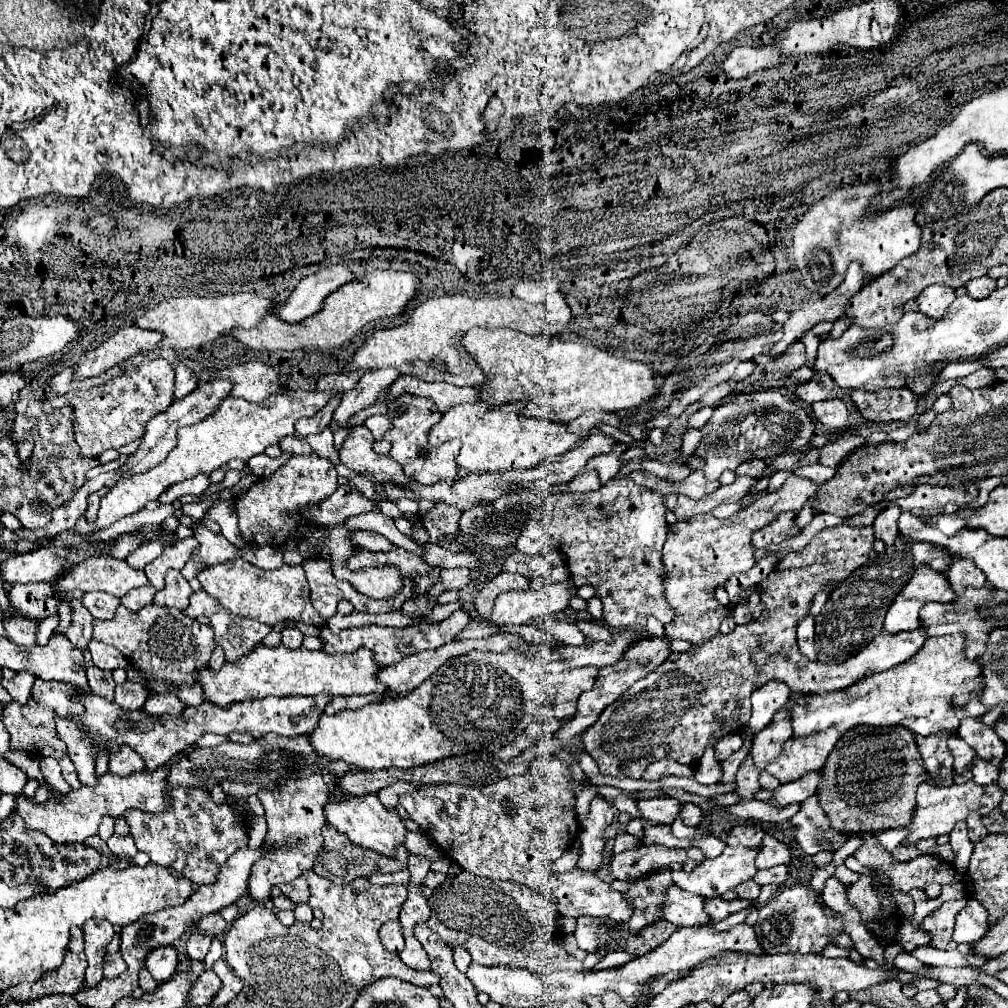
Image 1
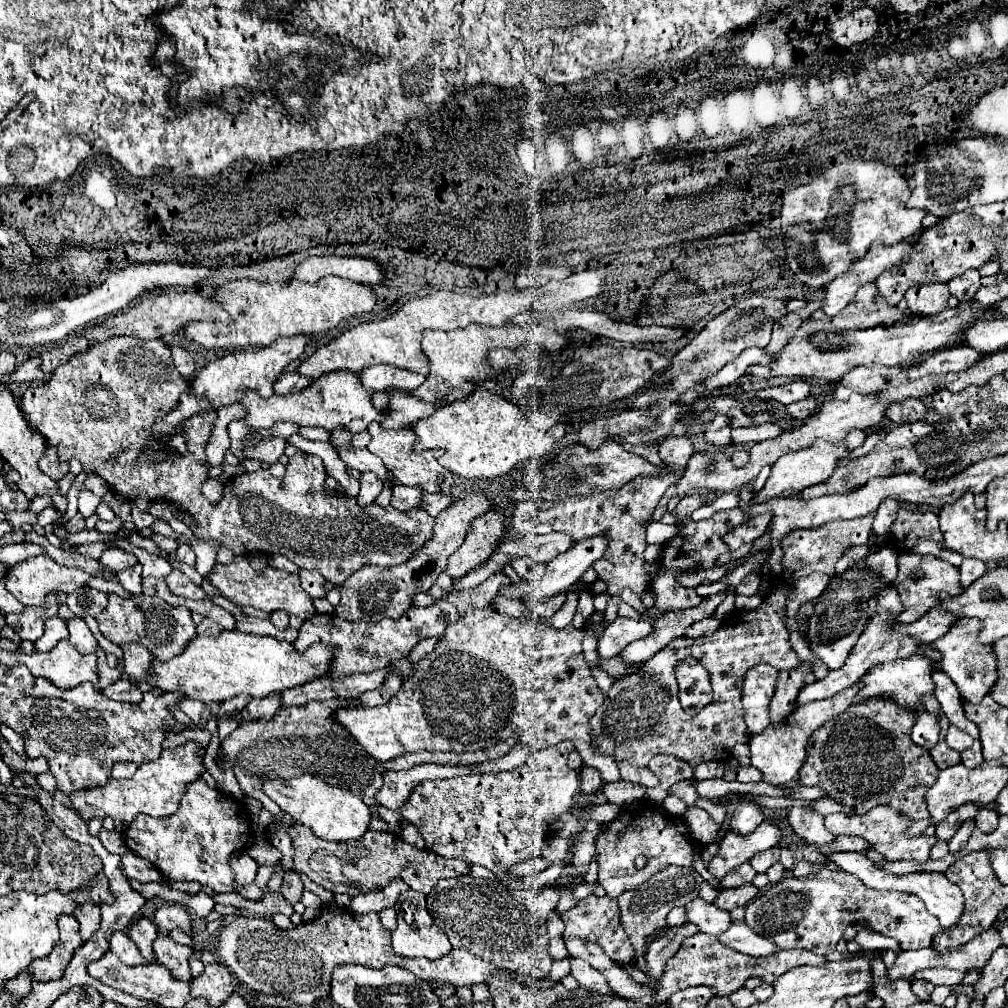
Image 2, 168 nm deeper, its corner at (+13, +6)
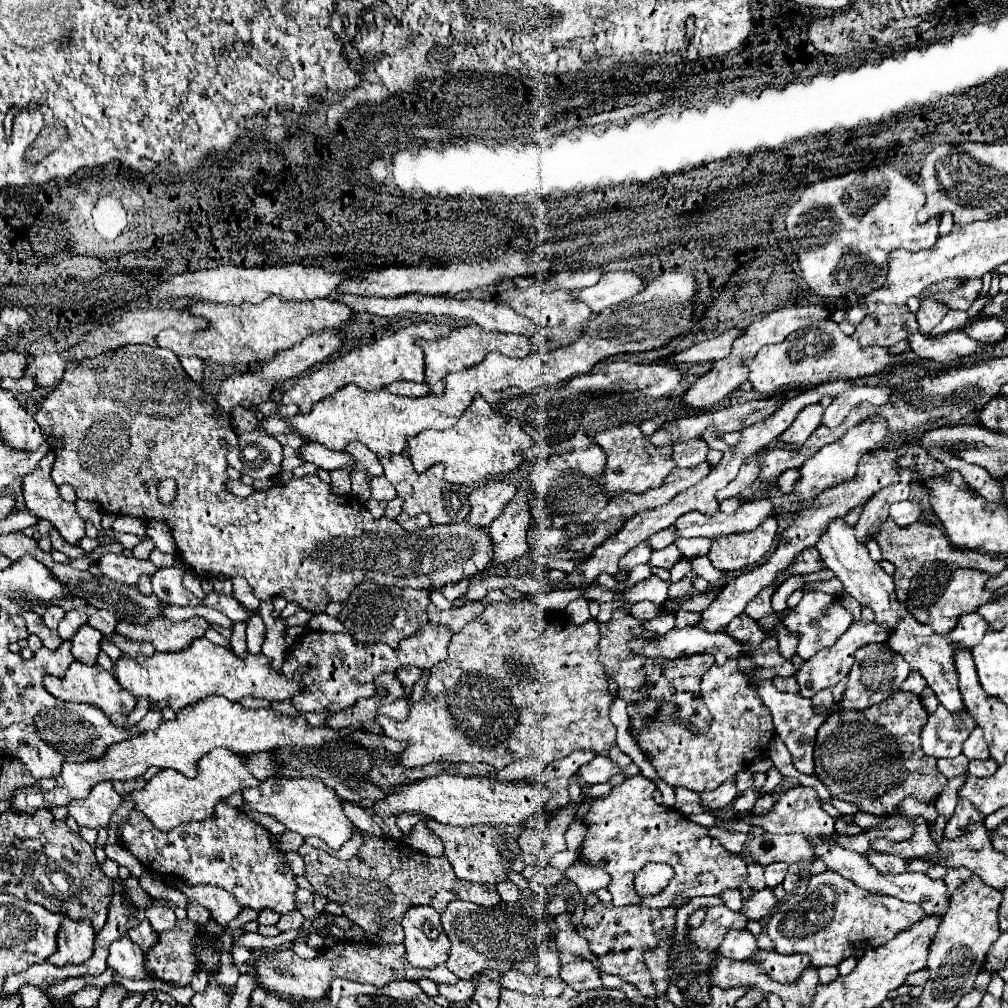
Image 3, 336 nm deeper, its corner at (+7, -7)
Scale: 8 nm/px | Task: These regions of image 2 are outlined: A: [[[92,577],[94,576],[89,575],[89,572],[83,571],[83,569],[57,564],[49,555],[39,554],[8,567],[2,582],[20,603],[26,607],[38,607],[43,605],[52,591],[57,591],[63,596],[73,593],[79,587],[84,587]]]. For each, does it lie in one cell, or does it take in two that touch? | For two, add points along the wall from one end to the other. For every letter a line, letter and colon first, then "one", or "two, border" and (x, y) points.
A: one

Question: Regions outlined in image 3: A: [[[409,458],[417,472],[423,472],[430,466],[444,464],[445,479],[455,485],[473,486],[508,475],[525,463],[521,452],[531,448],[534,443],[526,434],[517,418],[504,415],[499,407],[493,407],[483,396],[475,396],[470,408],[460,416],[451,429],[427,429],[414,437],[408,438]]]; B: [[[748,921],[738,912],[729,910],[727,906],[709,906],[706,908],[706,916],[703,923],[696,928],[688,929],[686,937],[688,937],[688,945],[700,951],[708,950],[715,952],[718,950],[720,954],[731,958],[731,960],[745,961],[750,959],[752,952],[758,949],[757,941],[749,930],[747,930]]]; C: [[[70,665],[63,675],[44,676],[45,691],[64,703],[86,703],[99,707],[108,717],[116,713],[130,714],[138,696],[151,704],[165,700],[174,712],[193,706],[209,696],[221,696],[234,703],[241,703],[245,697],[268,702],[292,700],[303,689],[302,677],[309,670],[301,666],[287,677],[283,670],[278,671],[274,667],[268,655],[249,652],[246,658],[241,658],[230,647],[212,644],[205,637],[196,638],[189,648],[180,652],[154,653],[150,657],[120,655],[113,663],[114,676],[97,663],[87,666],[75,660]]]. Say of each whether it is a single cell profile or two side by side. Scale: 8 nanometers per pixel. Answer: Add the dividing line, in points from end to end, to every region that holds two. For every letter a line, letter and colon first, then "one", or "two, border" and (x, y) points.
A: one
B: two, border (746, 929), (729, 928), (721, 937), (718, 949)
C: two, border (115, 676), (115, 679), (135, 697)

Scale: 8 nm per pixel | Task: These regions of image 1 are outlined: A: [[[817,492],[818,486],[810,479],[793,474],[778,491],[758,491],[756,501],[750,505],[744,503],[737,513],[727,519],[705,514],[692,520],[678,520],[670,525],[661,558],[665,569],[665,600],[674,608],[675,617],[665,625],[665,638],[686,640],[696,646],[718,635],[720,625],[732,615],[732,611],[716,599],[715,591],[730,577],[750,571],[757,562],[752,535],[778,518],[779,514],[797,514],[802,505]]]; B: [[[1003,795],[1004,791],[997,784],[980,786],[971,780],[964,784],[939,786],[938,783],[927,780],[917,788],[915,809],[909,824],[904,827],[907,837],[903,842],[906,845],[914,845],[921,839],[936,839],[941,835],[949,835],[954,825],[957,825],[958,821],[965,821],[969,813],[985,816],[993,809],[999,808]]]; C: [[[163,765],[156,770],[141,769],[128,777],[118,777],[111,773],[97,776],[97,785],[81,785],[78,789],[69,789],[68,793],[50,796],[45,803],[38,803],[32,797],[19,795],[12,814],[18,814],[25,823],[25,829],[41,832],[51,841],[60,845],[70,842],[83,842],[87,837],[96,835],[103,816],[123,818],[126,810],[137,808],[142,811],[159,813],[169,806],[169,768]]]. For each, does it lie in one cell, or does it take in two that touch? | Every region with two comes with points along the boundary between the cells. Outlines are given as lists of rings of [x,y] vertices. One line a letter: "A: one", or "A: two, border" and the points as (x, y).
A: one
B: one
C: one

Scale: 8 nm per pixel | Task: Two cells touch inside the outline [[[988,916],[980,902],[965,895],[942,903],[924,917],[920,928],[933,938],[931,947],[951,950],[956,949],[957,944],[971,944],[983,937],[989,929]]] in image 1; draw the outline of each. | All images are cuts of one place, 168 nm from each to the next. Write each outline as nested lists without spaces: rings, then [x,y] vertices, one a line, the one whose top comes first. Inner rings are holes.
[[[965,895],[962,899],[946,901],[938,909],[924,917],[920,928],[933,938],[931,947],[940,950],[956,949],[957,944],[953,941],[953,929],[957,914],[962,911],[963,906],[966,906],[967,898]]]
[[[972,897],[967,898],[966,906],[957,914],[953,929],[953,941],[956,944],[969,943],[983,937],[989,929],[988,912]]]

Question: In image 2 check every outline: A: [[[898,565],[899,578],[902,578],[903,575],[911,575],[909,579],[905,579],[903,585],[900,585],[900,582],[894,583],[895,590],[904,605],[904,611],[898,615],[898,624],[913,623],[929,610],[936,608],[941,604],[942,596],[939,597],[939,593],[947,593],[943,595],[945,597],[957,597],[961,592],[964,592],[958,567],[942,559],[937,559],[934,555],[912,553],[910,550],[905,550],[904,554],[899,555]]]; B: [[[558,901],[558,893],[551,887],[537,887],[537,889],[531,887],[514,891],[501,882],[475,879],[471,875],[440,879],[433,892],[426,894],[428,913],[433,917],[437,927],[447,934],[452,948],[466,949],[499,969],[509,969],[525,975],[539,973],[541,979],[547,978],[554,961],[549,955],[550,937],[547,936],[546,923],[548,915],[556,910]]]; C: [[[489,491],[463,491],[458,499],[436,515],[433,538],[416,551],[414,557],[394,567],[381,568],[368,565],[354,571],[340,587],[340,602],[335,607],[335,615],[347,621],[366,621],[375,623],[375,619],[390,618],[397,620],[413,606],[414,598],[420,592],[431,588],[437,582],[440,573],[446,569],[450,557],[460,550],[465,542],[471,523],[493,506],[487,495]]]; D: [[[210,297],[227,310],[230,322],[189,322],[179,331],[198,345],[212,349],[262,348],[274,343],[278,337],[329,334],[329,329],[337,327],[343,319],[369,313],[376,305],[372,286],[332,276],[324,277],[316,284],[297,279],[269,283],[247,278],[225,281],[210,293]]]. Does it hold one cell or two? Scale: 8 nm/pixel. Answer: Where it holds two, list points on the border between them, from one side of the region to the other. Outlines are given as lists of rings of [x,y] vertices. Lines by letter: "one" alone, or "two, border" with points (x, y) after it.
A: one
B: one
C: one
D: one

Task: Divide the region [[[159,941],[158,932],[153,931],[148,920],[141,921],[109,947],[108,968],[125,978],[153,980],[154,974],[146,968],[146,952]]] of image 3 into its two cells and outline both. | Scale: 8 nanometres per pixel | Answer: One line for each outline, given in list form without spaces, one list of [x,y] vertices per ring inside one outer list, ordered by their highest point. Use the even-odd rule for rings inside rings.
[[[147,919],[141,921],[141,924],[129,929],[126,932],[126,936],[129,936],[145,952],[151,951],[151,948],[154,948],[155,944],[159,941],[158,932],[153,931]]]
[[[123,935],[109,947],[108,968],[125,978],[153,980],[154,974],[146,968],[145,954],[129,936]]]

